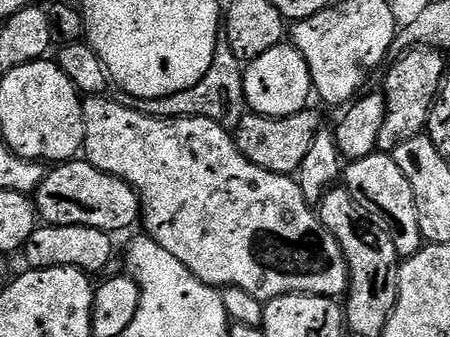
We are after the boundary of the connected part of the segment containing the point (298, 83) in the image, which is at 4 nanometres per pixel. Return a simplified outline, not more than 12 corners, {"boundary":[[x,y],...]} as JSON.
{"boundary":[[291,44],[243,71],[247,109],[294,116],[313,97],[310,68]]}

